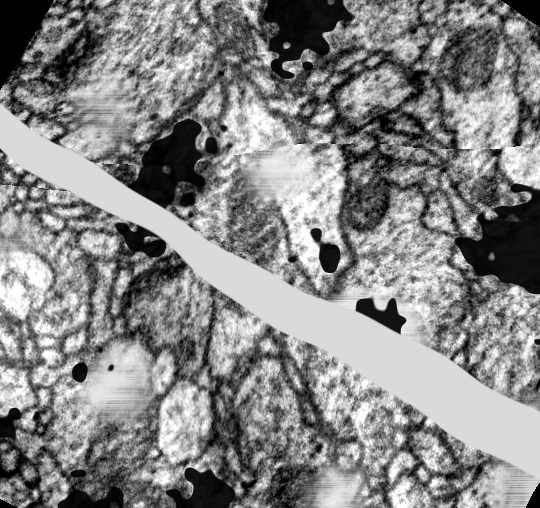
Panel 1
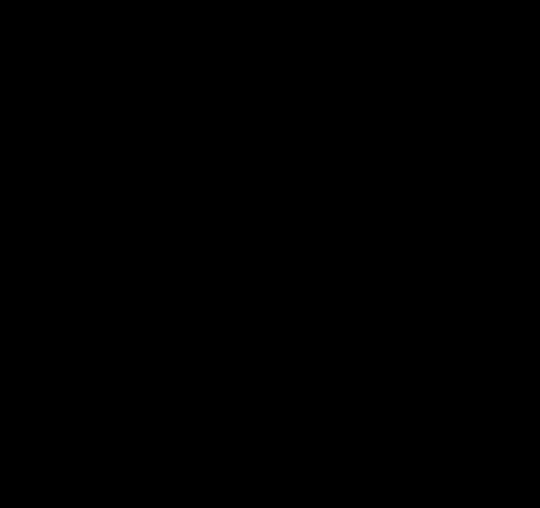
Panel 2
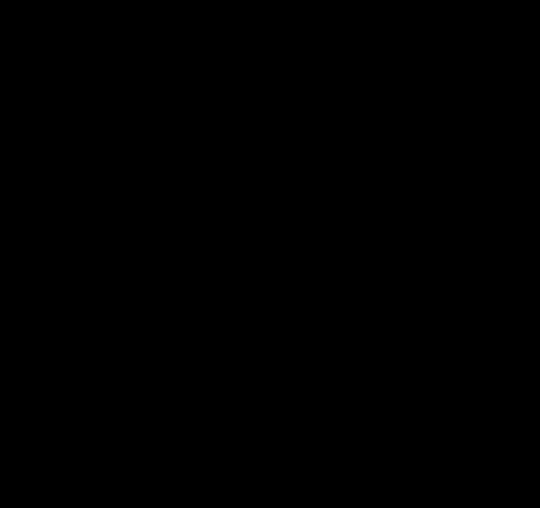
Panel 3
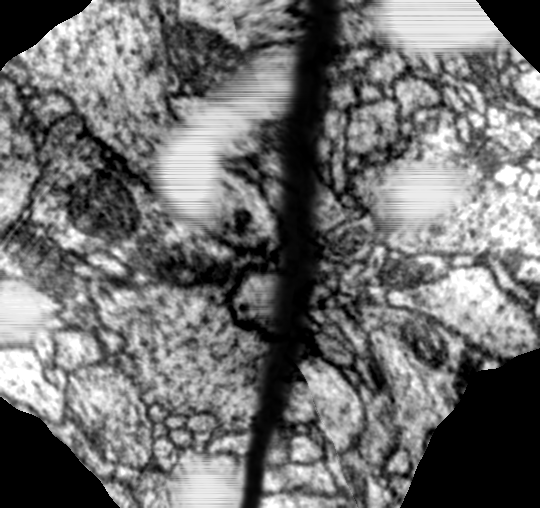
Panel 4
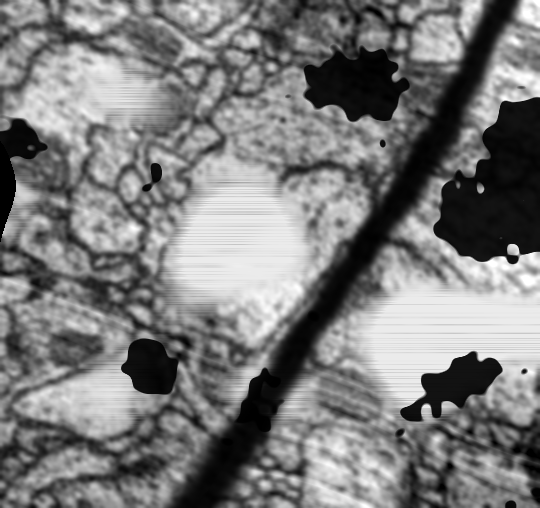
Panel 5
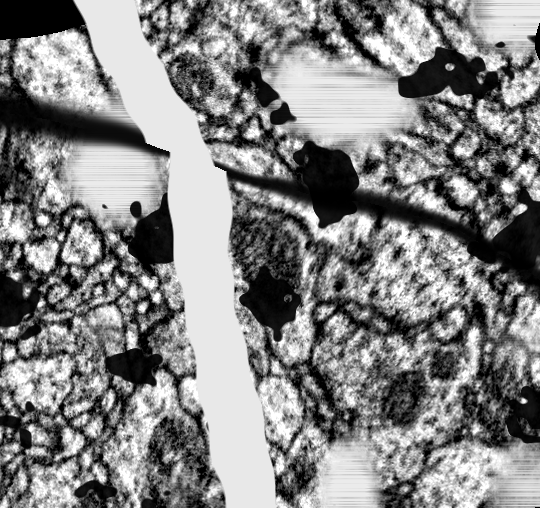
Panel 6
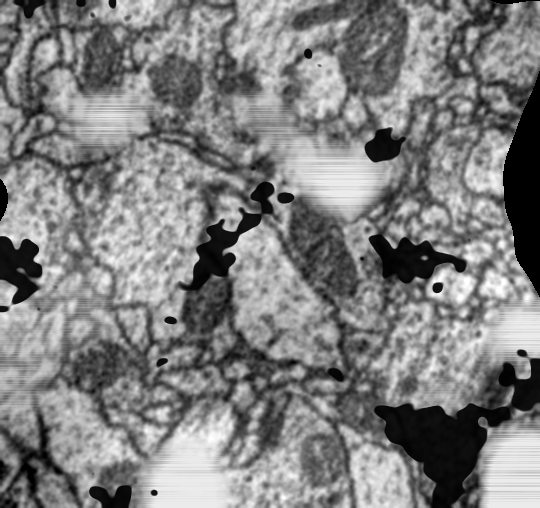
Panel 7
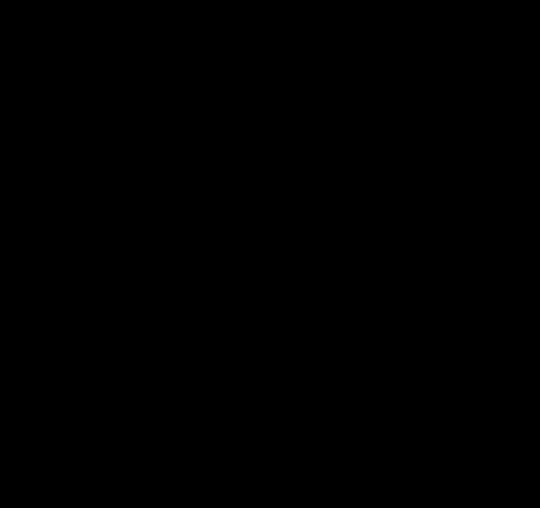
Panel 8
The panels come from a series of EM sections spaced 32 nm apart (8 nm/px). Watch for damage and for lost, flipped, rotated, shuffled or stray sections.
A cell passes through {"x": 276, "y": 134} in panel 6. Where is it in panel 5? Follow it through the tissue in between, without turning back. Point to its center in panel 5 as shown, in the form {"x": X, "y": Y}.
{"x": 38, "y": 238}

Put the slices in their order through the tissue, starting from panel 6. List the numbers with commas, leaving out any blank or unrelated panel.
6, 1, 7, 4, 5

